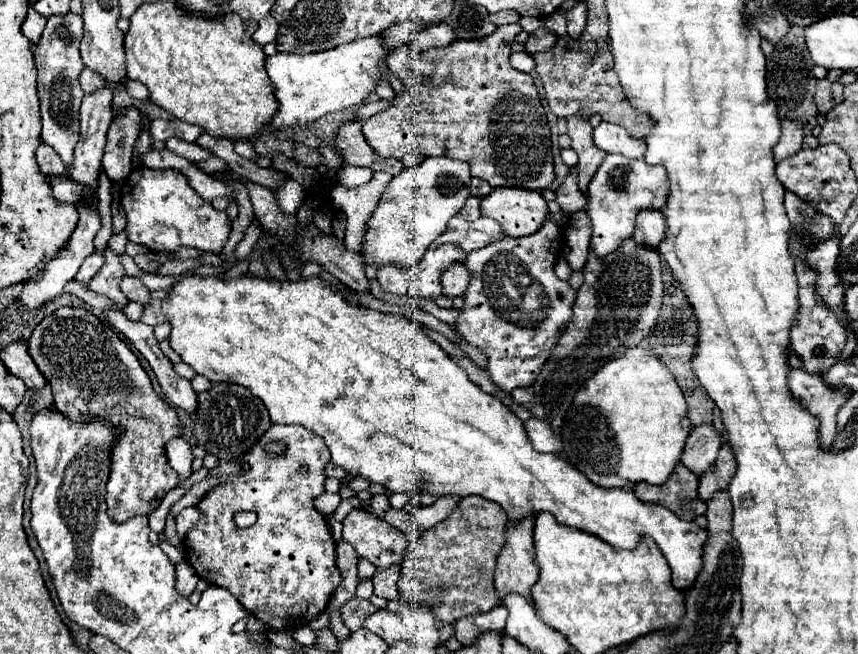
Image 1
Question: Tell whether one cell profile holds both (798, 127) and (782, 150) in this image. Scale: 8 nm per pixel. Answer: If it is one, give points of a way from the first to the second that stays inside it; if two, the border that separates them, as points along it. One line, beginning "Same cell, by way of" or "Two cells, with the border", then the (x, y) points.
Same cell, by way of (789, 136)

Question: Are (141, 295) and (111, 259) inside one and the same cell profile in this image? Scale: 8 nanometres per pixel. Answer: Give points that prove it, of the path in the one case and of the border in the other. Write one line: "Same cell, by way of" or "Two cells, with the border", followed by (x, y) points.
Two cells, with the border (126, 275), (122, 278), (122, 281), (119, 283), (119, 287), (122, 291), (122, 294), (126, 295), (126, 298), (128, 299), (129, 303)

